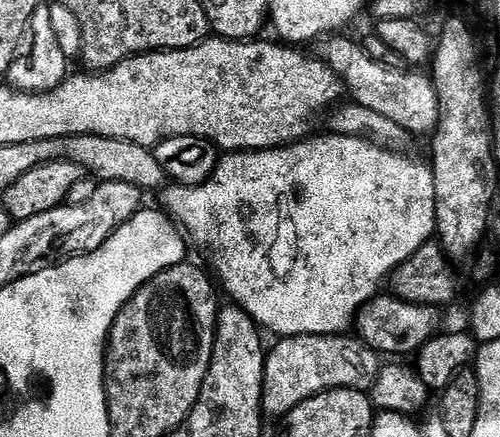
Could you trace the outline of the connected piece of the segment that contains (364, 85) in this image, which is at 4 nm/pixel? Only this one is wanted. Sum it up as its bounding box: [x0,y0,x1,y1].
[332,39,438,137]

